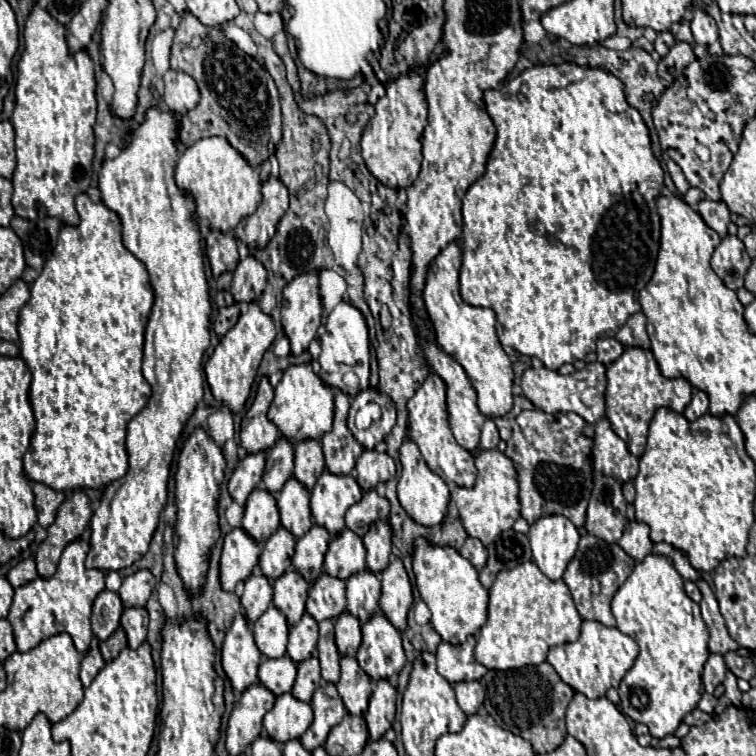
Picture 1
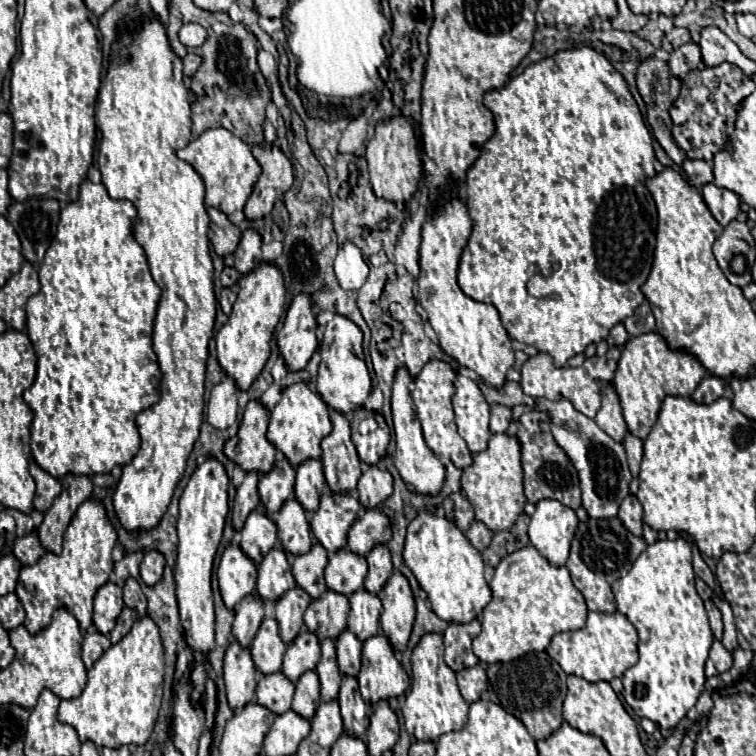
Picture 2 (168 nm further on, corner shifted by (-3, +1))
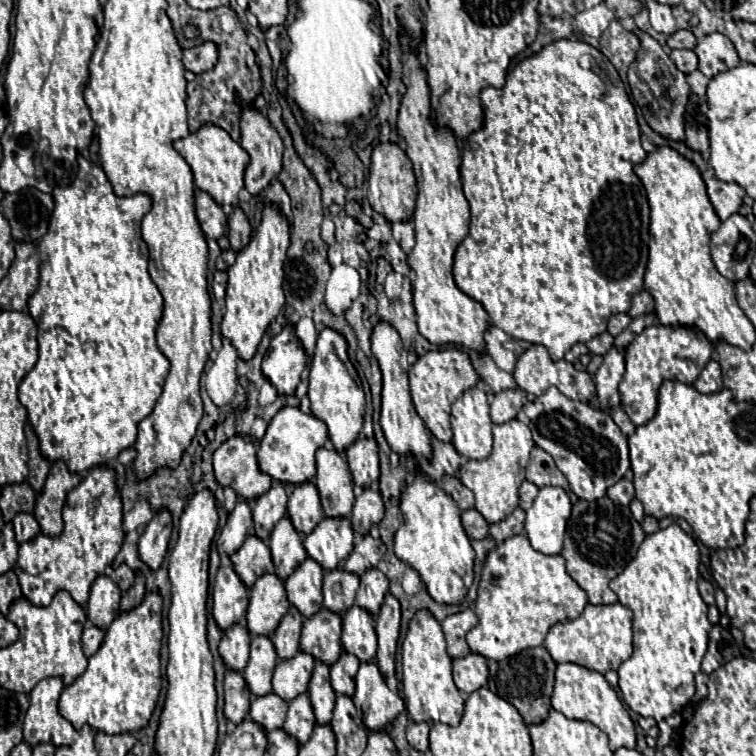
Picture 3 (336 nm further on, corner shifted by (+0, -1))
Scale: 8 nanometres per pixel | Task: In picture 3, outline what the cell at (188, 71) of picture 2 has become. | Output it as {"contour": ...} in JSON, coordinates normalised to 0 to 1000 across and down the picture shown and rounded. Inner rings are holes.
{"contour":[[[270,54],[262,62],[243,65],[243,75],[241,75],[243,89],[254,97],[278,94],[286,86],[286,81],[288,81],[288,62],[280,54]]]}

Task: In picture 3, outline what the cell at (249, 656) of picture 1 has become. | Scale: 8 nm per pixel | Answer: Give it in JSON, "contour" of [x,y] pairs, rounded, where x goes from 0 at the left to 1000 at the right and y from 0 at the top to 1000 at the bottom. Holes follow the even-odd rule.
{"contour":[[[299,888],[296,898],[296,948],[310,959],[320,956],[331,938],[331,914],[323,896],[312,888]]]}

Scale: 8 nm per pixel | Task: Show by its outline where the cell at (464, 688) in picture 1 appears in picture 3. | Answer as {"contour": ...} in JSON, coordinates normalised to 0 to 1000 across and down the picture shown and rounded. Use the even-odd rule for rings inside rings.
{"contour":[[[619,864],[616,869],[606,869],[598,874],[601,903],[611,917],[624,917],[643,906],[646,898],[646,874],[632,864]]]}

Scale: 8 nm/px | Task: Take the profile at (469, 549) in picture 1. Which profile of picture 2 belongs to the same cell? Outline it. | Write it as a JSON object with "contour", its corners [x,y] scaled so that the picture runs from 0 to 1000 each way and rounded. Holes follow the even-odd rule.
{"contour":[[[626,689],[623,697],[620,697],[620,702],[618,702],[615,708],[618,708],[620,718],[623,718],[634,731],[644,726],[644,721],[649,718],[649,710],[652,710],[652,705],[649,705],[639,692],[634,692],[634,689]]]}

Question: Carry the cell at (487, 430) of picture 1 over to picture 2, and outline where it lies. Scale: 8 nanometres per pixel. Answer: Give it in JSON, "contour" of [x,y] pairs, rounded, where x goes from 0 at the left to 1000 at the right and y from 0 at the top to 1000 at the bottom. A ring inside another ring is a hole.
{"contour":[[[655,536],[649,538],[649,573],[668,573],[671,565],[676,560],[676,541],[665,538],[665,536]]]}

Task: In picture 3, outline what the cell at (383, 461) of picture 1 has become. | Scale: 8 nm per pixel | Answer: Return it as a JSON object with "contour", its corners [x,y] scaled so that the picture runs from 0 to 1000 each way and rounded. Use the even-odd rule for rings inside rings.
{"contour":[[[481,647],[468,665],[463,694],[468,694],[468,705],[484,708],[495,694],[500,694],[508,684],[508,665],[503,660],[500,649]]]}

